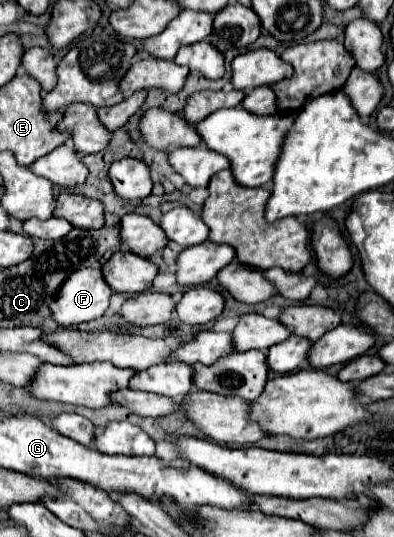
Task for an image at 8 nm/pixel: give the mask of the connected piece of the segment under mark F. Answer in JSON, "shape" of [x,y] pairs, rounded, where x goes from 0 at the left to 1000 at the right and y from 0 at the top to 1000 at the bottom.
{"shape":[[[256,495],[206,499],[170,518],[170,529],[160,529],[160,544],[150,544],[150,559],[129,566],[135,592],[155,607],[256,592],[277,574],[277,559],[287,547],[292,540],[266,525]]]}

